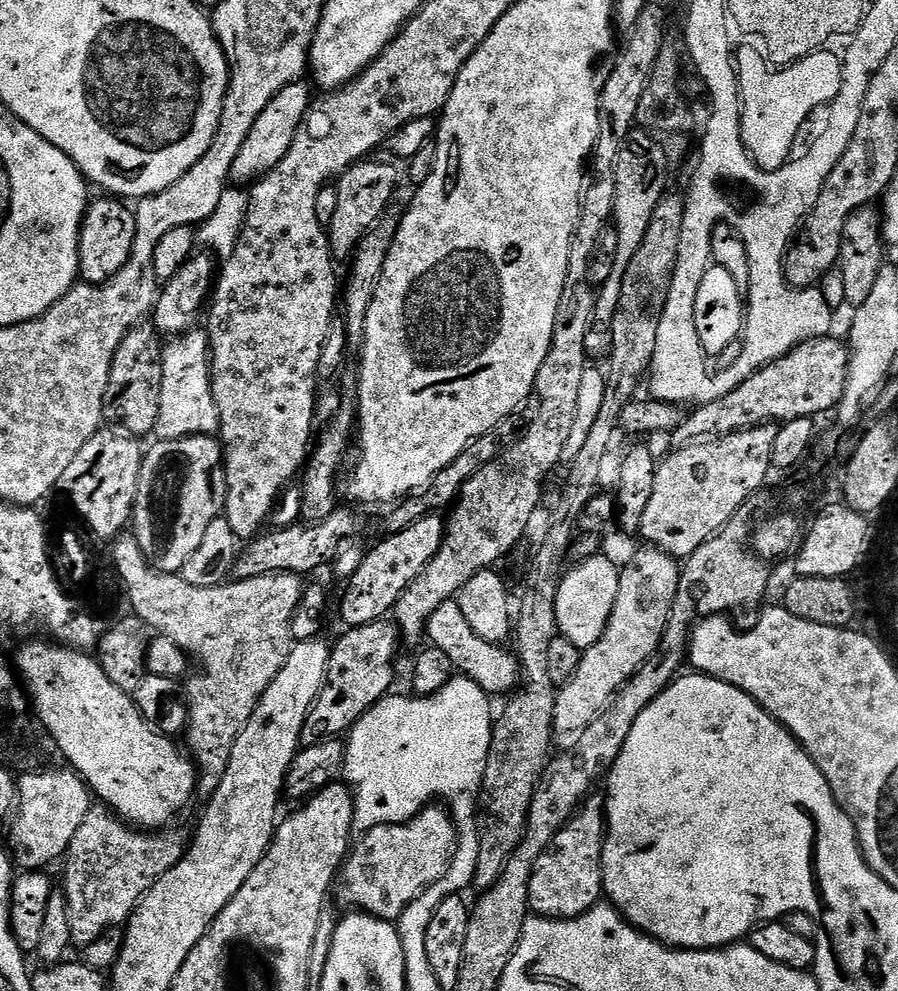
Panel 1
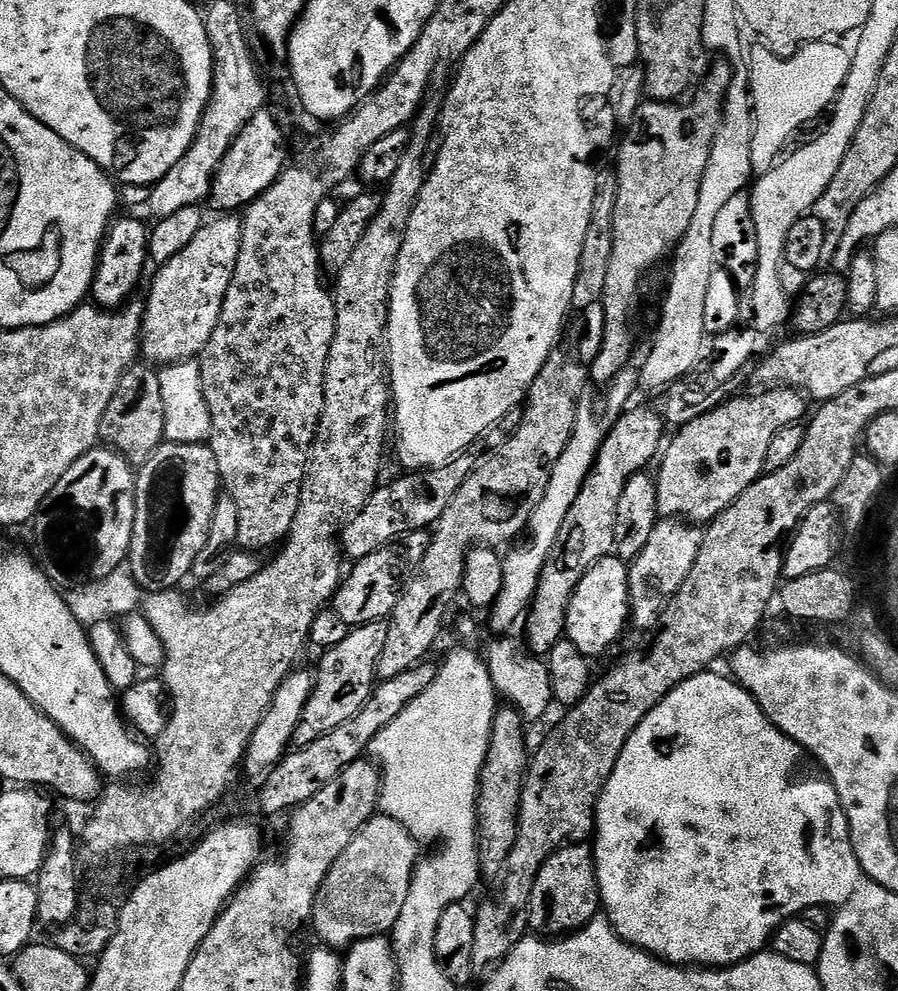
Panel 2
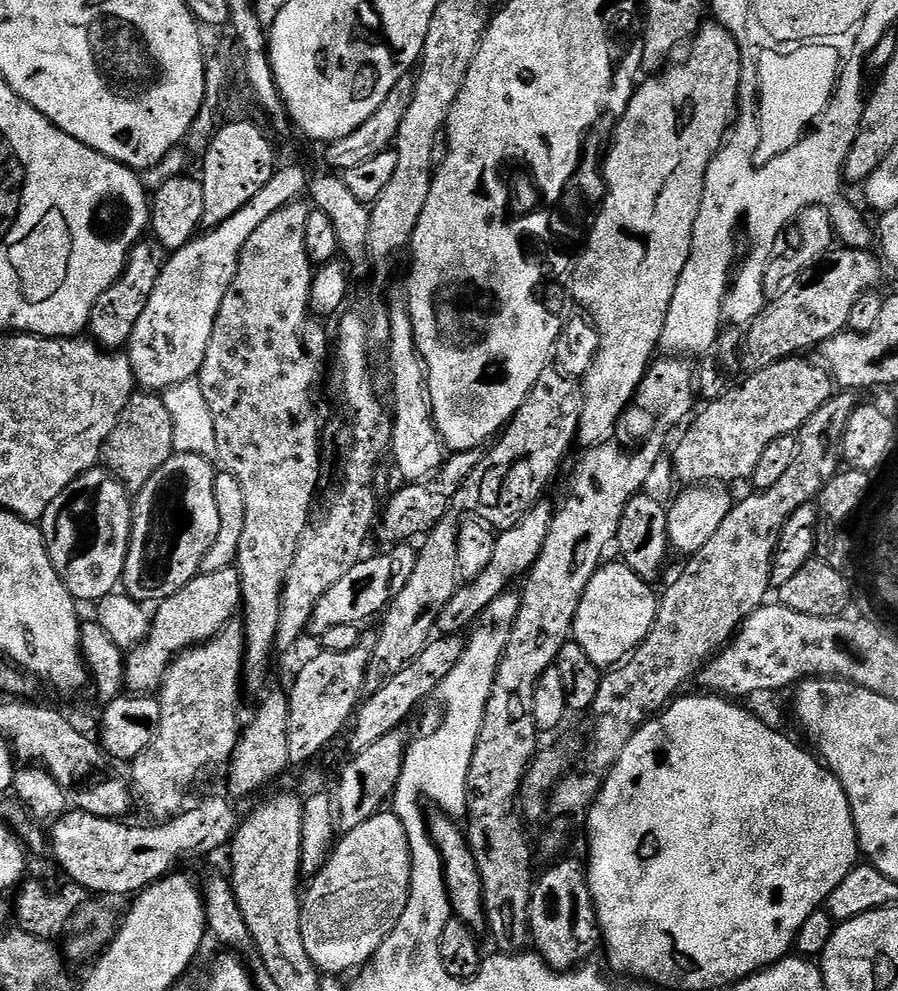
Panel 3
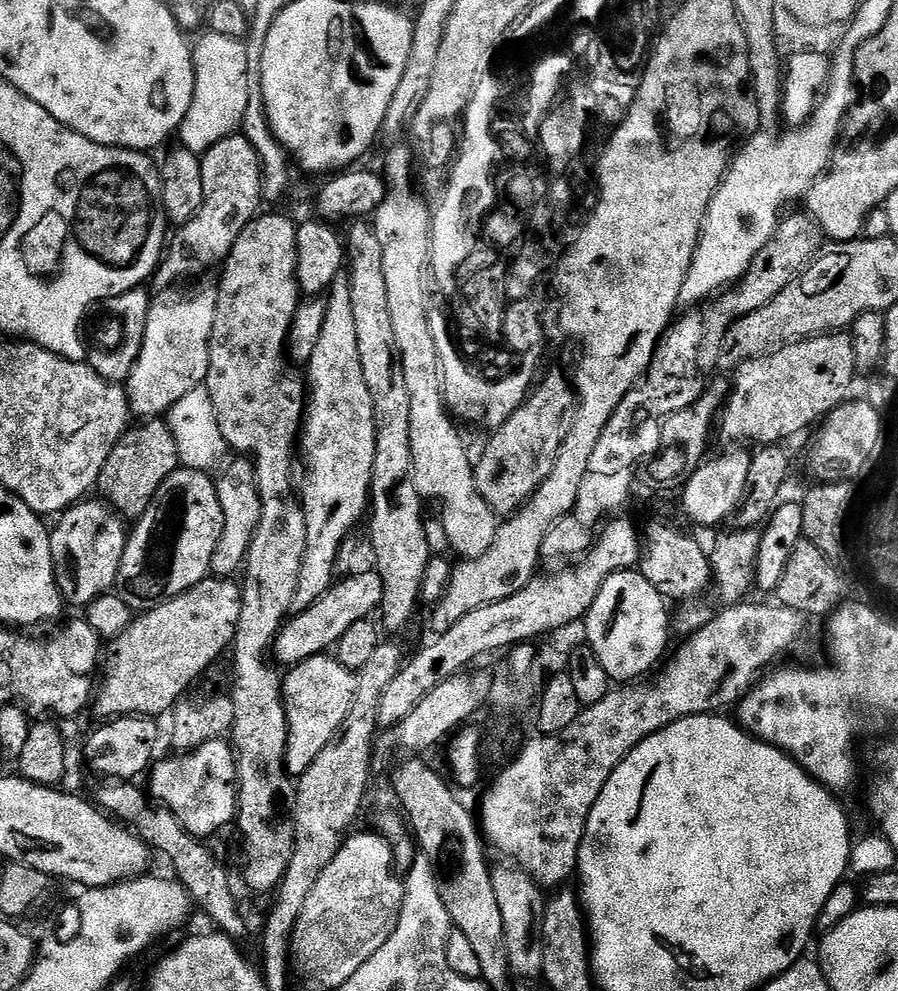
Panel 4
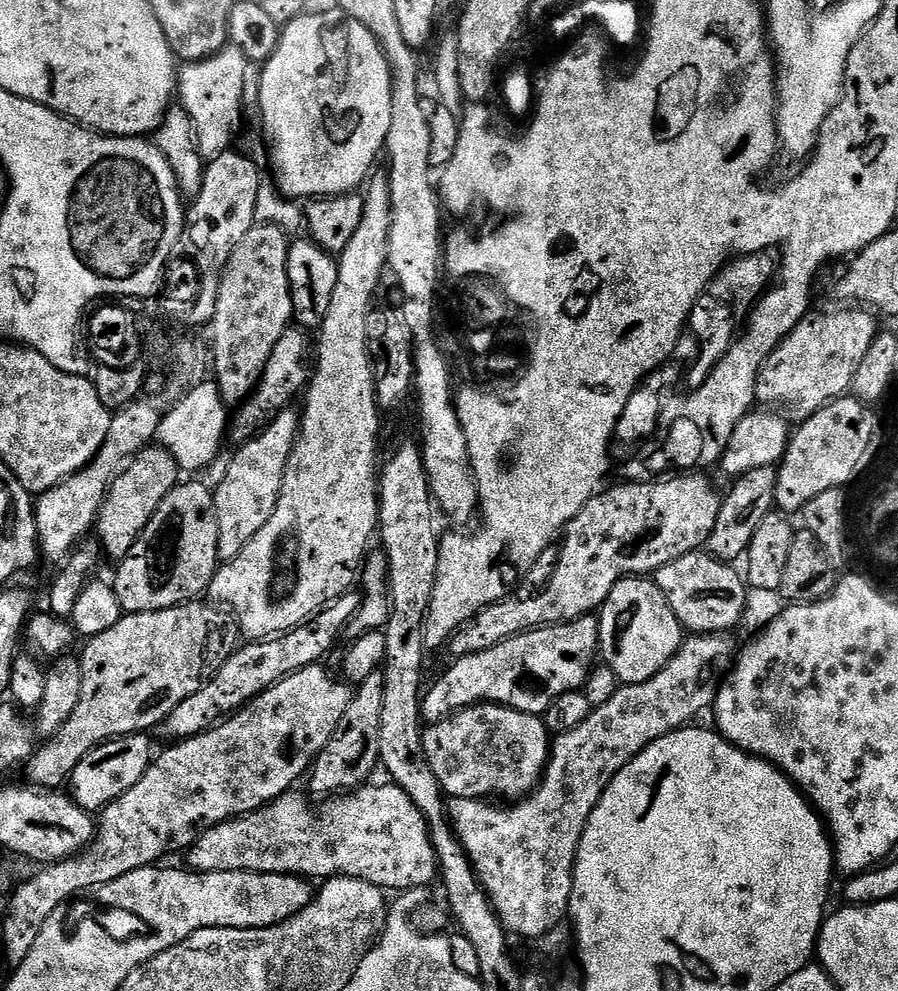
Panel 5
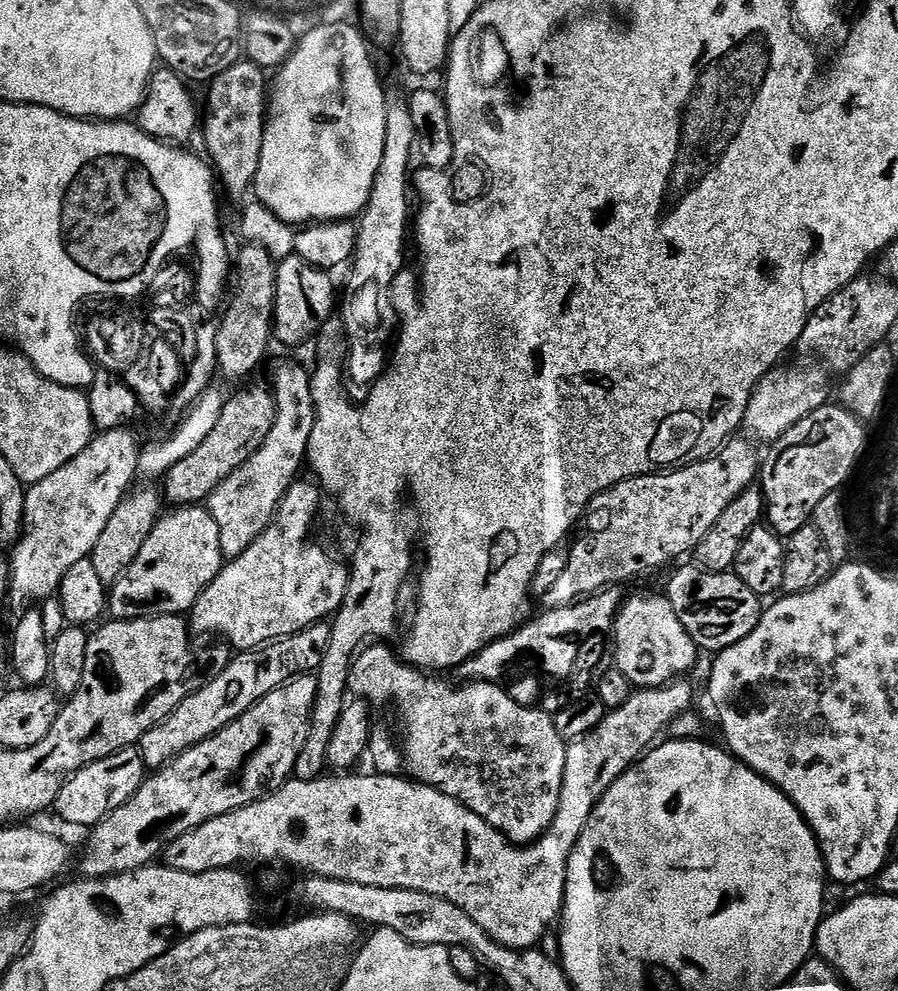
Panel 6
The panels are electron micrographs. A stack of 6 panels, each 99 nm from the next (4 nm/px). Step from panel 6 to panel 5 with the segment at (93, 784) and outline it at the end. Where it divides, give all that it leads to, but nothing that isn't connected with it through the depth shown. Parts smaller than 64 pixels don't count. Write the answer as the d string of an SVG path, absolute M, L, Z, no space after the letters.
M148 734L120 736L90 750L90 754L86 754L86 758L82 758L78 766L74 766L70 777L70 795L76 804L85 812L96 814L110 802L122 798L122 794L130 790L130 786L138 786L138 778L146 774L154 759L150 737Z

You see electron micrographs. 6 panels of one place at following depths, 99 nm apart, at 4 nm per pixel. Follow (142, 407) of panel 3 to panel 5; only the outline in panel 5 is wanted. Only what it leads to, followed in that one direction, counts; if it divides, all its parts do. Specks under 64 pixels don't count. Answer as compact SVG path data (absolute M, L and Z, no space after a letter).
M149 446L139 452L116 476L104 496L99 510L96 535L100 540L101 551L113 560L124 560L133 549L134 542L141 536L142 530L154 516L154 512L180 480L180 471L173 456L164 448Z

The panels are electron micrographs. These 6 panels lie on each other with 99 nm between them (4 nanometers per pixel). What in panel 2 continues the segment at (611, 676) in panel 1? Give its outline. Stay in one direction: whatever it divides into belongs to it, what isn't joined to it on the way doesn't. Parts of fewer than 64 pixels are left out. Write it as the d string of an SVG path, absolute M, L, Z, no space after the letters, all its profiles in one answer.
M675 518L657 519L654 530L642 546L640 553L628 564L628 589L630 590L630 620L633 625L651 630L660 621L664 607L678 594L686 574L698 558L698 550L704 541L704 532L699 527Z

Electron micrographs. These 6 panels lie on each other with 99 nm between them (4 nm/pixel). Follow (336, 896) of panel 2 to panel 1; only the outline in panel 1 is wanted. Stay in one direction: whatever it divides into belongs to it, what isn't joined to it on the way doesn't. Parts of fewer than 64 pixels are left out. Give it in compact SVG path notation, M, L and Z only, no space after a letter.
M429 806L422 809L415 820L406 824L378 825L363 833L357 840L360 841L357 844L355 841L338 873L340 900L349 904L349 909L366 912L379 920L396 922L406 910L406 906L417 900L431 884L437 884L448 868L452 856L456 853L456 823L452 821L452 814L447 807Z

